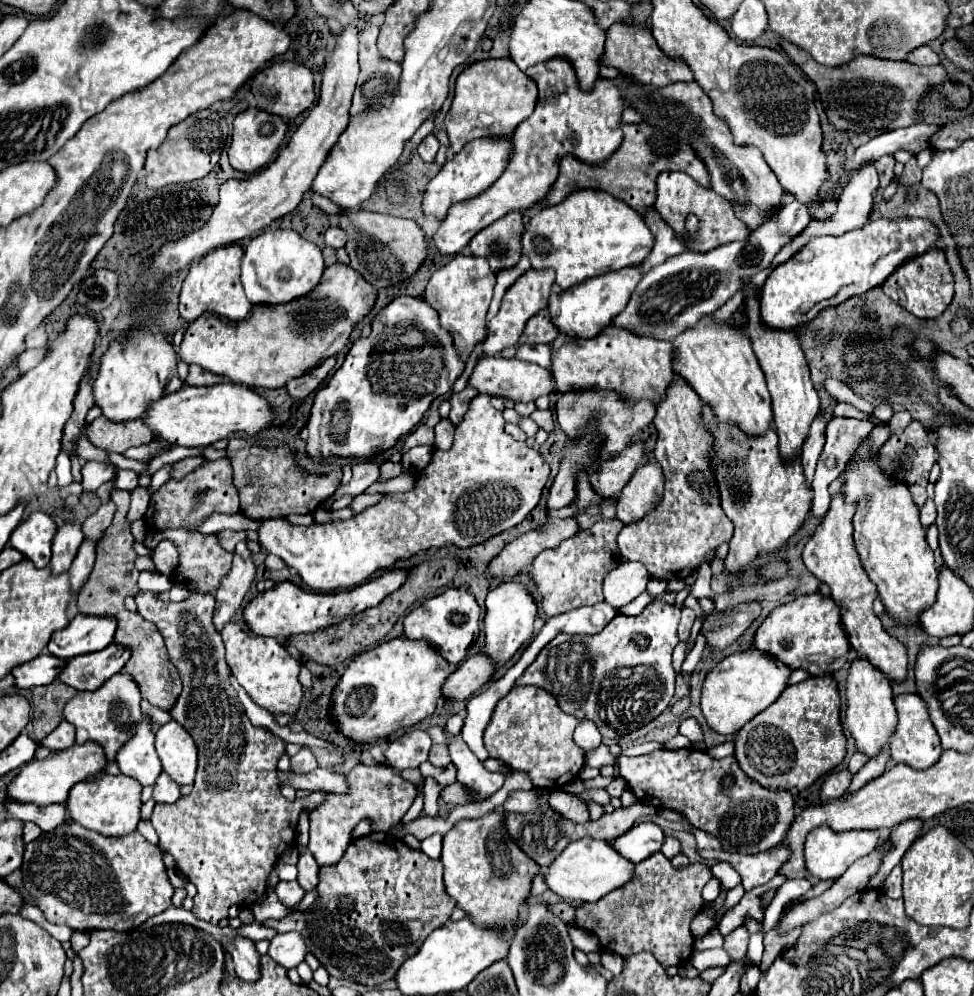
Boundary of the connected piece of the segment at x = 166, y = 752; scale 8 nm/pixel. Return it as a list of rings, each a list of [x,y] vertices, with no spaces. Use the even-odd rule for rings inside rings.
[[[174,719],[156,731],[156,753],[162,769],[178,783],[194,783],[196,773],[196,745],[190,733]]]

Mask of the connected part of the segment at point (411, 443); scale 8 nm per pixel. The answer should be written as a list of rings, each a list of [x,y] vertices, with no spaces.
[[[422,424],[404,439],[404,449],[408,451],[410,447],[416,447],[416,445],[434,445],[434,439],[434,429]]]

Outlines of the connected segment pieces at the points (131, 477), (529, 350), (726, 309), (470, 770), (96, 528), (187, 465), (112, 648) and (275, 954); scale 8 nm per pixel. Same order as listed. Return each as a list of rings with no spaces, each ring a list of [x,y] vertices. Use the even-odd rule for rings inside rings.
[[[118,471],[116,475],[116,485],[114,489],[124,489],[124,491],[134,491],[138,487],[138,475],[134,471]]]
[[[528,343],[518,345],[516,359],[524,359],[524,361],[550,369],[550,347],[548,345],[528,345]]]
[[[738,291],[734,294],[726,303],[717,309],[713,314],[715,321],[725,321],[731,319],[733,313],[742,305],[742,300],[744,299],[744,295],[742,291]]]
[[[444,729],[444,735],[446,735],[446,741],[448,741],[448,751],[450,751],[452,763],[458,767],[456,779],[460,783],[464,783],[476,797],[488,797],[502,787],[504,773],[486,771],[462,739],[448,733],[446,729]]]
[[[112,501],[100,505],[98,511],[92,513],[92,515],[82,523],[82,533],[84,533],[84,537],[90,539],[90,541],[98,541],[98,539],[104,535],[104,531],[108,529],[108,525],[112,523],[114,513],[116,513],[116,509],[114,509],[114,503],[112,503]]]
[[[188,457],[188,459],[182,459],[178,463],[174,463],[174,471],[172,471],[172,477],[184,477],[186,473],[190,473],[192,469],[196,469],[196,465],[200,465],[200,457]]]
[[[110,643],[96,653],[86,653],[84,657],[74,657],[72,661],[68,661],[58,679],[78,691],[94,691],[114,673],[118,673],[126,665],[130,655],[132,651],[128,647]]]
[[[282,933],[282,935],[276,935],[272,941],[270,941],[270,949],[268,949],[268,955],[282,967],[290,969],[290,967],[296,967],[298,963],[304,961],[308,949],[306,949],[306,943],[304,939],[298,935],[298,933]]]

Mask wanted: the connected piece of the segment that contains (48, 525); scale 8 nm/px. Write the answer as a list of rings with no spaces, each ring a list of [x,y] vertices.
[[[36,511],[14,529],[10,545],[20,551],[26,559],[30,559],[36,567],[46,567],[50,563],[50,547],[56,531],[58,527],[50,519],[50,515]]]

